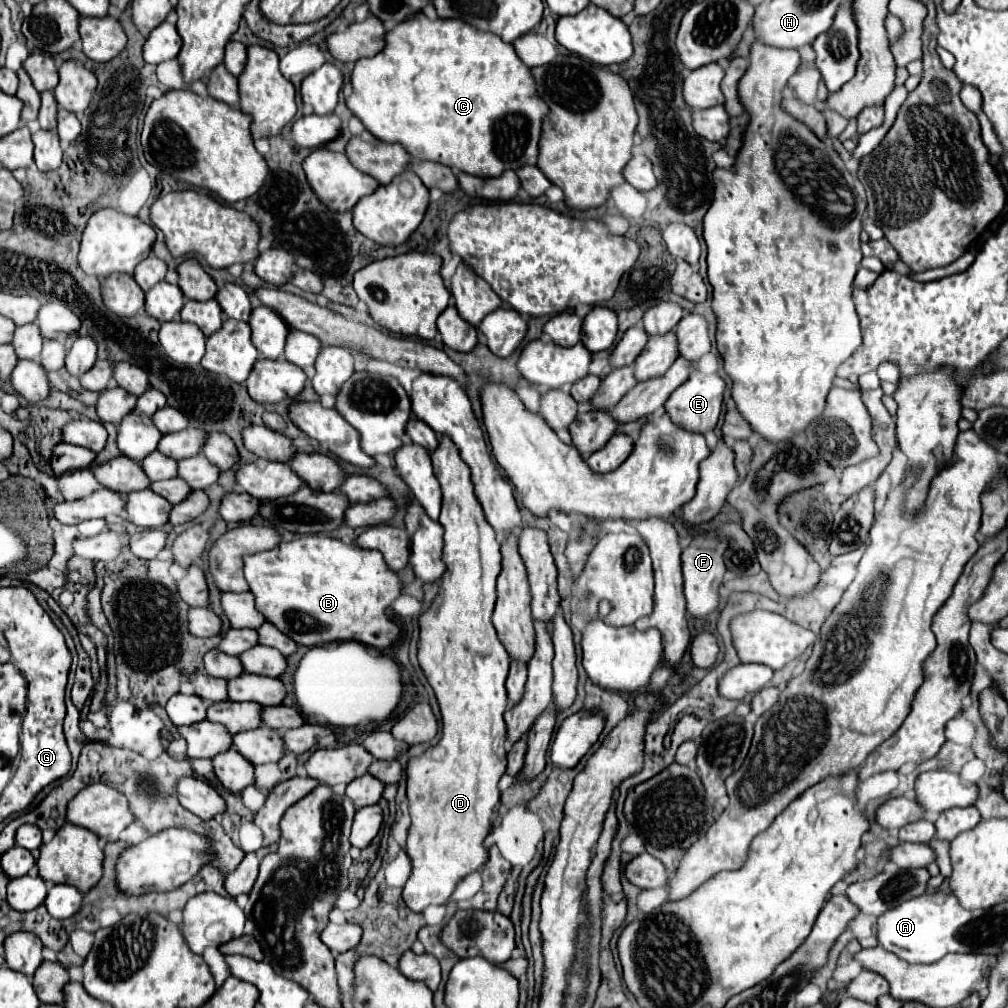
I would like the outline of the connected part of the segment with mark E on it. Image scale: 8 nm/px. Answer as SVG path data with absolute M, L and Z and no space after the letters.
M692 371L688 381L684 381L666 401L666 411L670 415L670 419L674 423L678 423L682 429L688 429L692 433L706 433L712 431L718 423L720 417L720 409L722 409L722 393L724 393L726 383L722 381L722 377L718 377L716 373L712 375L704 375L700 371Z

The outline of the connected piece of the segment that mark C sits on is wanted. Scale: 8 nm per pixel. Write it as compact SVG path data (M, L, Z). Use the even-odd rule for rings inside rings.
M418 13L412 19L406 19L406 21L398 23L396 27L392 27L390 31L386 31L384 41L386 41L386 45L378 55L370 57L370 59L356 61L356 67L352 71L354 91L346 99L348 109L364 123L364 127L372 135L376 135L378 139L382 139L386 143L400 143L414 159L436 161L436 163L442 163L450 169L464 171L464 173L470 173L470 175L480 175L480 177L496 177L496 175L502 175L508 169L516 171L524 165L536 165L538 141L540 141L540 133L542 133L542 117L548 113L548 105L538 97L536 87L534 87L534 79L530 75L530 69L518 59L512 45L504 43L500 37L496 37L492 33L482 33L482 31L474 29L464 21L458 21L458 19L436 19L436 21L432 21L424 13Z

